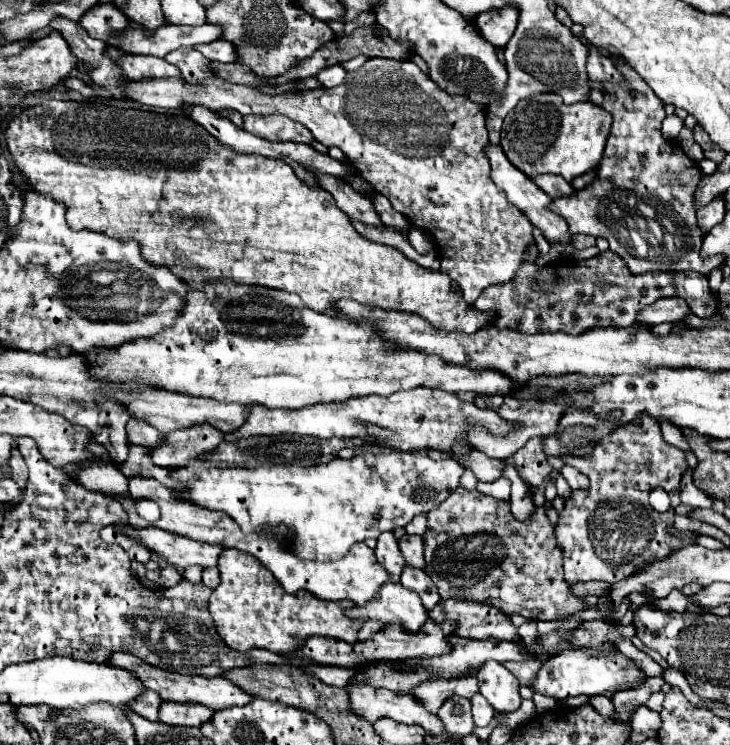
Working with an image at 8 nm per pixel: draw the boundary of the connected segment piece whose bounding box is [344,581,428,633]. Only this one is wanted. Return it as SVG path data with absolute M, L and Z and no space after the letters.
M384 583L380 591L364 605L344 611L350 619L380 621L384 625L400 625L406 633L418 633L428 621L428 613L414 591L404 589L400 583Z

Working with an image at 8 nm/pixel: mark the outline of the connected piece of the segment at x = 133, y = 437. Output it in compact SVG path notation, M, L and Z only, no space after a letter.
M130 417L126 431L130 433L130 443L134 443L134 445L153 448L160 441L164 441L164 435L160 435L148 421L142 421L136 417Z

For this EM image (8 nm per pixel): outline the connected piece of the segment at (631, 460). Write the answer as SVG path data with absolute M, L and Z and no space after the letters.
M642 414L640 423L631 422L616 429L616 433L604 437L590 455L562 457L562 461L590 479L588 491L574 491L572 497L566 499L566 507L560 513L554 531L564 553L564 577L568 583L600 579L613 584L660 561L672 549L686 545L684 541L666 535L674 511L658 513L648 505L648 493L654 487L662 487L670 493L672 505L678 505L680 477L688 469L684 453L662 439L658 421Z

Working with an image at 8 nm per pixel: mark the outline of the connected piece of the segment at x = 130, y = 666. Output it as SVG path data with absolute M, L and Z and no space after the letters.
M112 653L110 655L110 665L118 665L124 667L128 671L134 671L148 689L160 693L160 697L164 701L194 701L194 703L202 703L210 709L226 709L226 707L234 707L234 705L246 705L252 701L252 697L248 693L244 693L242 689L238 689L234 683L230 683L224 677L202 677L202 675L180 675L174 671L164 671L158 669L154 665L146 665L140 657L134 657L132 653Z

